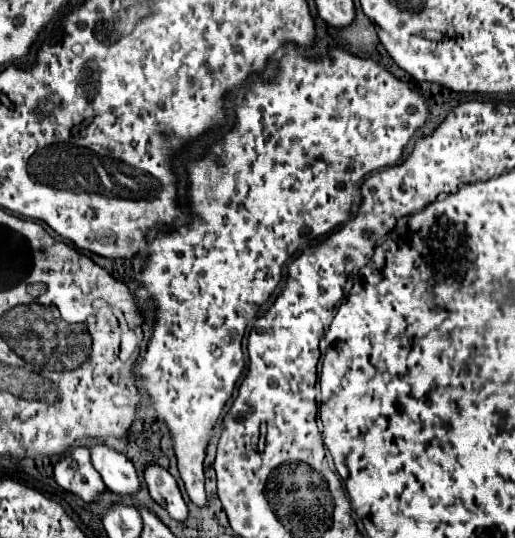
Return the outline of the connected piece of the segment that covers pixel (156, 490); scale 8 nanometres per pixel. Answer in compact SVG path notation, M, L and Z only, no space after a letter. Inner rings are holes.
M148 466L144 472L144 482L150 490L150 496L162 506L166 508L166 512L178 520L178 522L186 522L188 518L188 506L180 494L180 488L174 480L174 476L160 468L160 466Z

